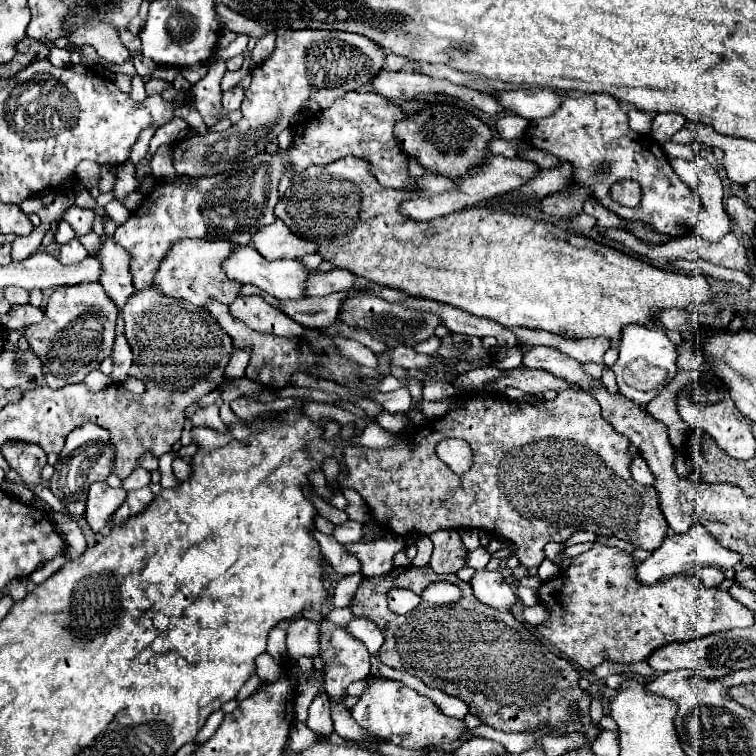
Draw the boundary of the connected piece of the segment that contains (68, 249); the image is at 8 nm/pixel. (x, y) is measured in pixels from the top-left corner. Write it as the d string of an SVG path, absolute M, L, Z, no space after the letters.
M72 239L70 243L62 245L62 249L60 249L60 263L62 265L80 263L84 257L88 257L88 251L84 249L84 245L78 239Z

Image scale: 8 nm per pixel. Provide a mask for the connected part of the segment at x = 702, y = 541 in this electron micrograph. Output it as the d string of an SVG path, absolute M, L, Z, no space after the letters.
M694 523L684 535L670 535L670 537L666 537L662 547L656 549L646 561L642 561L636 567L636 579L642 585L654 585L654 583L658 583L662 579L680 575L682 571L686 573L686 571L694 569L696 565L702 565L702 567L714 565L714 567L720 567L720 569L730 569L738 561L740 561L740 553L724 549L722 545L718 545L718 541L714 537L710 537L706 527L702 527L700 523Z

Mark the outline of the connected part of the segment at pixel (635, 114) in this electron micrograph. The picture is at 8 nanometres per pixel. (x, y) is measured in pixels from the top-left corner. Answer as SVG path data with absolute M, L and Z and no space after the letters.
M632 109L628 113L628 117L630 117L630 129L634 129L636 133L648 133L650 131L650 125L652 125L652 115L650 113Z

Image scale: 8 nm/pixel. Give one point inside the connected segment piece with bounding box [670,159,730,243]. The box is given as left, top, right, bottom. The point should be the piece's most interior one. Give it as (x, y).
(713, 223)

